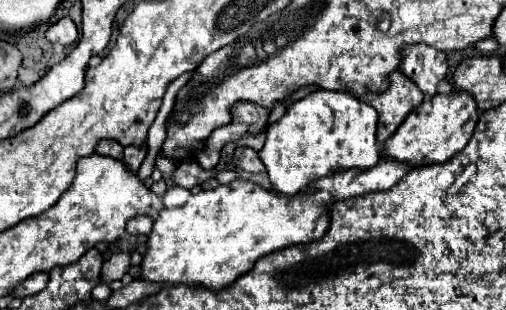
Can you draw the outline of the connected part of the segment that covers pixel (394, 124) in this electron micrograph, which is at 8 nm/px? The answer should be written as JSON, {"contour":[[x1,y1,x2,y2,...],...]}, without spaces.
{"contour":[[396,70,390,76,388,90,380,94,368,94,362,100,374,106,380,114,376,138,378,138,378,144,382,146,404,122,404,118,424,102,424,92,408,76]]}

